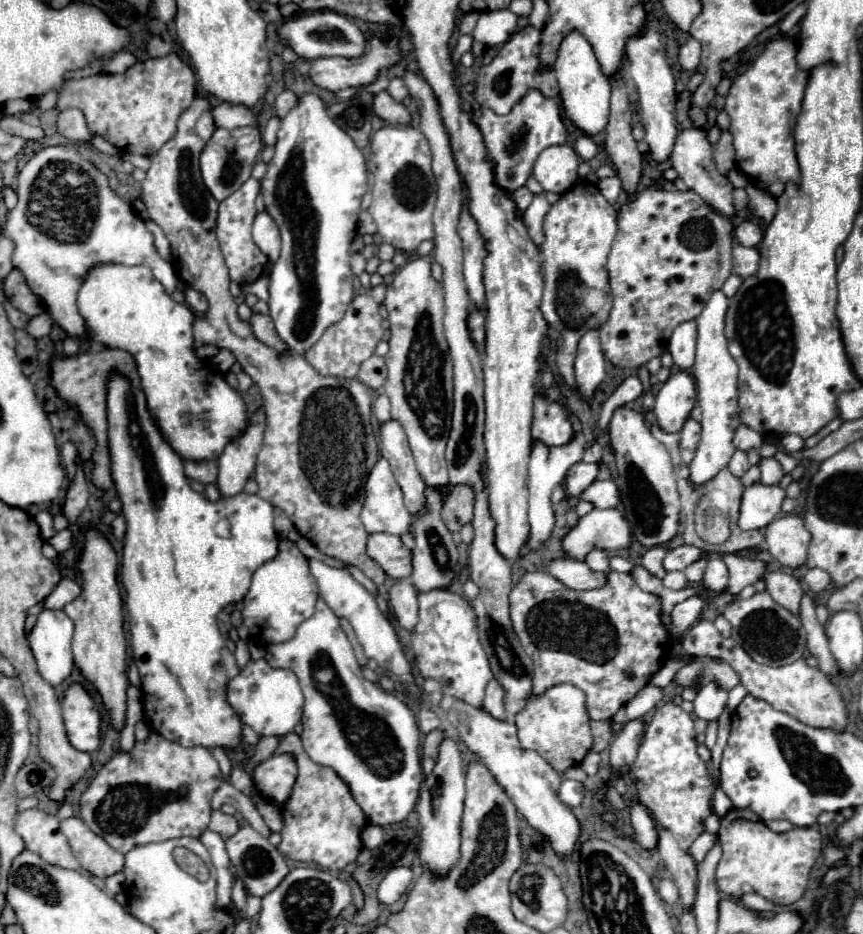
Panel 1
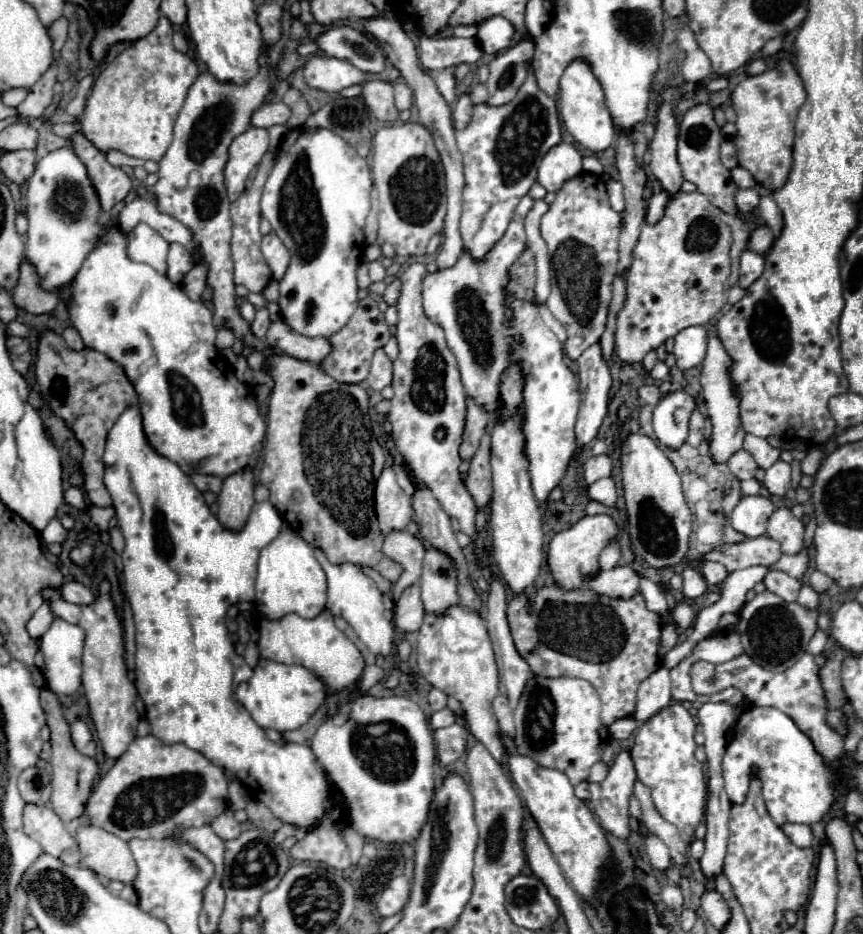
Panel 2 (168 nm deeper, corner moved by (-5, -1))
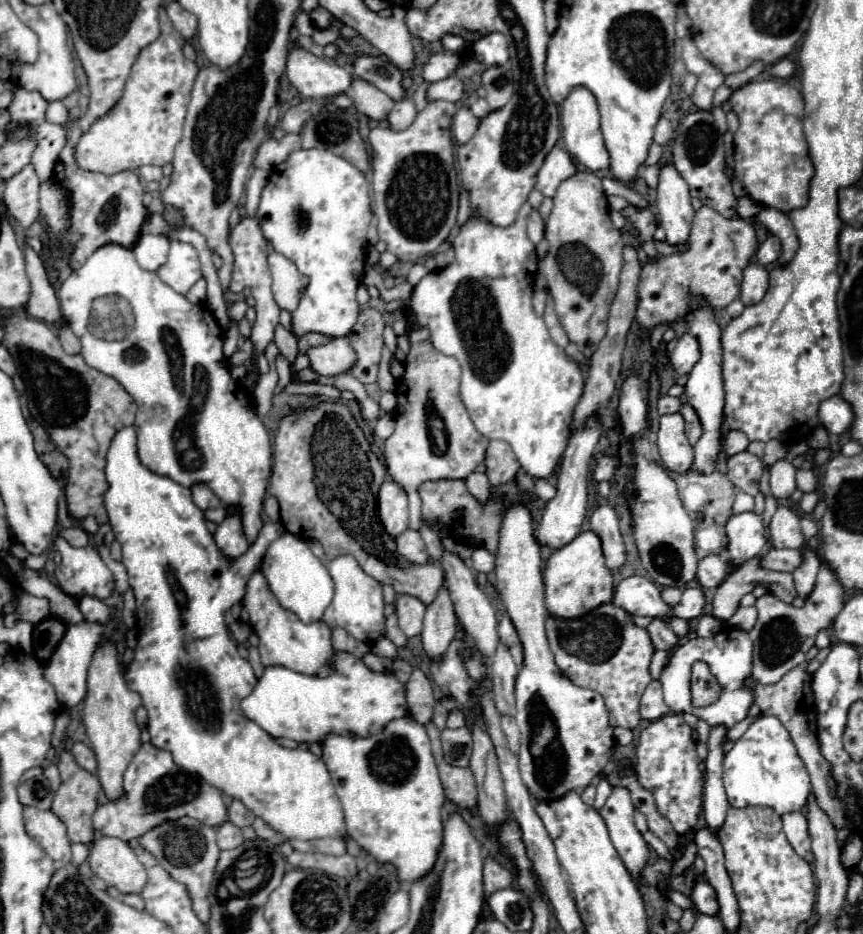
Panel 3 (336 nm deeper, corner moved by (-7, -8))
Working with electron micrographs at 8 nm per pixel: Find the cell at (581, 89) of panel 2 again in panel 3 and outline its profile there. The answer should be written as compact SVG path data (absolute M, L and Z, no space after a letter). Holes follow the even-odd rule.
M575 87L567 99L559 107L562 139L567 151L575 157L577 163L585 165L591 171L609 167L609 153L603 141L603 133L599 127L599 109L595 95L587 87Z

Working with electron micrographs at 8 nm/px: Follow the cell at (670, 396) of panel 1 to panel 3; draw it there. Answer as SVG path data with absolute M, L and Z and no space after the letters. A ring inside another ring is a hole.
M681 413L663 415L659 419L659 431L657 431L657 447L663 465L669 471L685 473L693 463L693 449L685 435L685 421Z

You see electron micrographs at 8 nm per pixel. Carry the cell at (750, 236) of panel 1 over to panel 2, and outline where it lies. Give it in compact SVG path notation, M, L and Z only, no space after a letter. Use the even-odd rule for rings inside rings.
M761 226L761 228L757 228L757 230L751 234L747 248L753 250L753 252L757 252L757 254L767 254L769 248L773 246L773 240L775 240L773 232L771 232L767 226Z

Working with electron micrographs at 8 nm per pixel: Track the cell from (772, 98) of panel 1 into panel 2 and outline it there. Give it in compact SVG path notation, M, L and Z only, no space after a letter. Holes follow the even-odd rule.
M785 60L777 68L757 76L747 76L731 92L733 110L737 114L737 152L739 166L751 172L753 180L767 190L779 190L789 176L793 164L793 126L799 108L805 102L805 88L797 70Z

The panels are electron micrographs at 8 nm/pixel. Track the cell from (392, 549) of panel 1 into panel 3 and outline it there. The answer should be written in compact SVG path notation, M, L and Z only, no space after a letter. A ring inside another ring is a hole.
M407 529L405 533L401 533L397 539L397 553L403 555L407 561L415 563L415 565L423 565L429 561L429 555L427 555L427 549L425 549L425 543L419 535L419 531L411 531Z

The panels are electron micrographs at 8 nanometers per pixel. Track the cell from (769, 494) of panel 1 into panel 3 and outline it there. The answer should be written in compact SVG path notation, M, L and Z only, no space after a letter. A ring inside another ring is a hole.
M753 511L733 515L725 529L729 537L729 563L733 565L743 565L767 547L763 519Z

